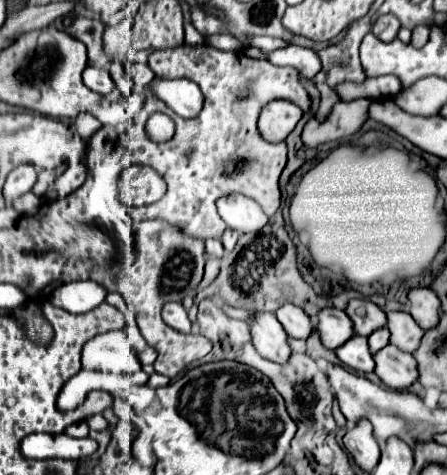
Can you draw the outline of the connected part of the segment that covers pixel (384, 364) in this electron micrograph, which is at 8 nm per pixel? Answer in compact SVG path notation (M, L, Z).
M385 345L373 355L375 373L391 389L405 389L417 379L417 363L411 353L397 349L395 345Z

